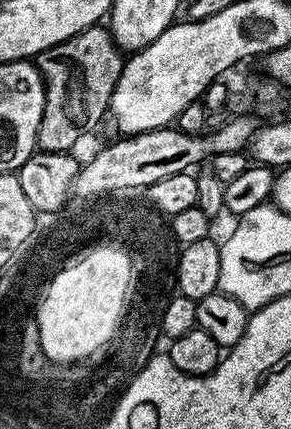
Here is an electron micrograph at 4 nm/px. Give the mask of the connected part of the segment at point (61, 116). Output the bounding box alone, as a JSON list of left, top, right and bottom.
[37,25,124,153]

